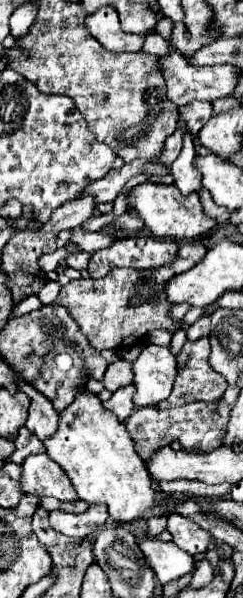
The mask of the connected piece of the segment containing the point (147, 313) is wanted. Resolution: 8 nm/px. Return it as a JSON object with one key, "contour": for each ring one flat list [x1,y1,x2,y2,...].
{"contour":[[183,242,179,246,177,260,169,266,155,268,155,270,137,270,137,268,113,270,109,276,101,280,79,278,63,286,53,304,67,308,69,316,79,324,79,330,87,336,89,344,95,350,103,352,107,348,111,350,127,348,137,344,151,330,165,328,175,332,179,328,179,322,169,318,171,302,167,300,167,296,163,296,163,286,175,274,187,272,197,262,201,262,205,254,207,248,201,242]]}

